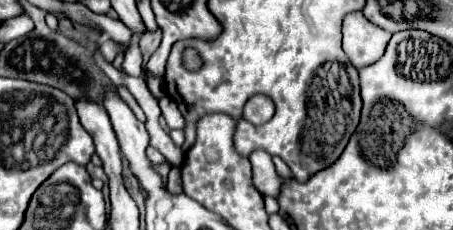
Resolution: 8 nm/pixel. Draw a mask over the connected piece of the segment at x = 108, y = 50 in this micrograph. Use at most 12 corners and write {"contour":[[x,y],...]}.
{"contour":[[109,39],[100,45],[104,58],[112,63],[123,47]]}

